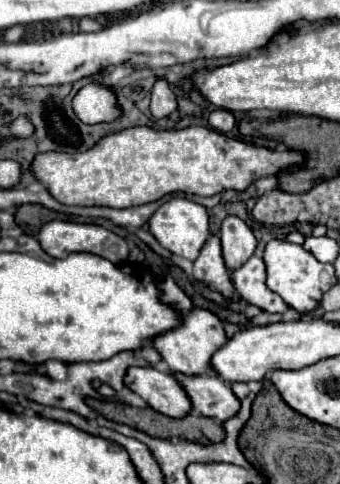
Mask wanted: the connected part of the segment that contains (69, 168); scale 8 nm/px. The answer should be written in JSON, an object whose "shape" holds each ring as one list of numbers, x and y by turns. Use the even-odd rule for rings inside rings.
{"shape":[[135,126,101,138,85,152,37,154,31,164,31,172,39,182,47,184,51,196,61,204,131,208,155,202,173,192,213,196,223,188,245,188,247,182,255,182,267,174,277,174,279,170,299,162,303,162,301,152,273,152,257,148,201,126,183,130]]}

